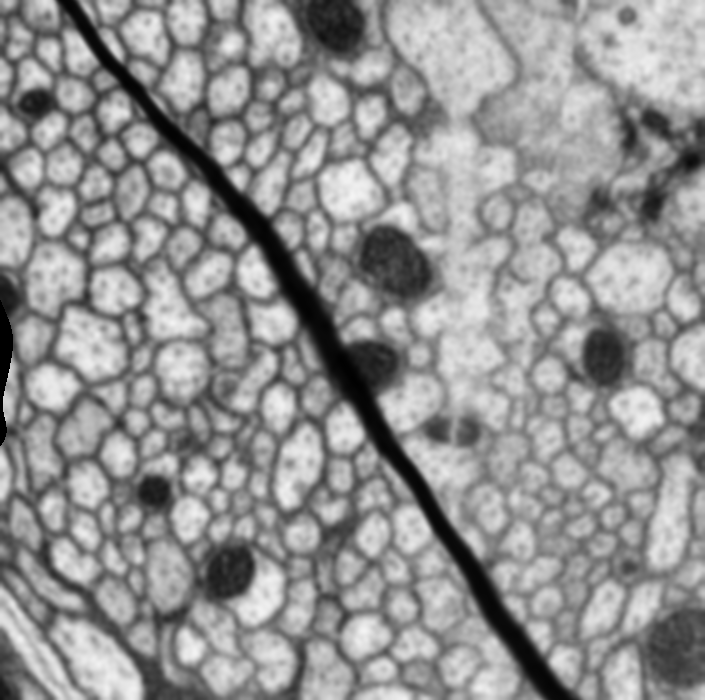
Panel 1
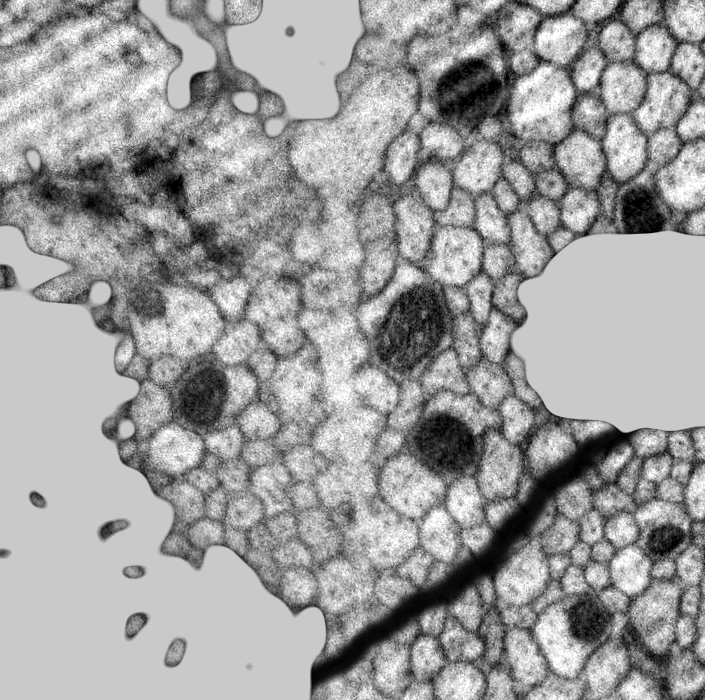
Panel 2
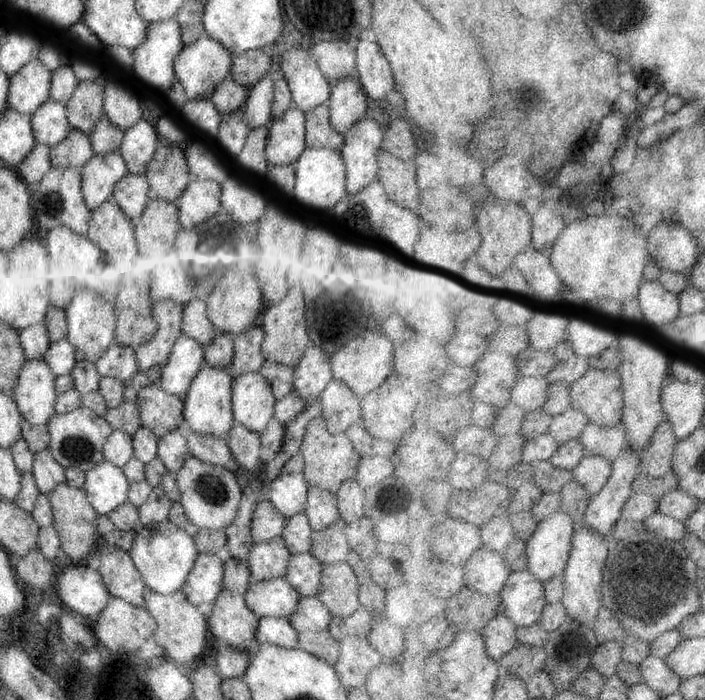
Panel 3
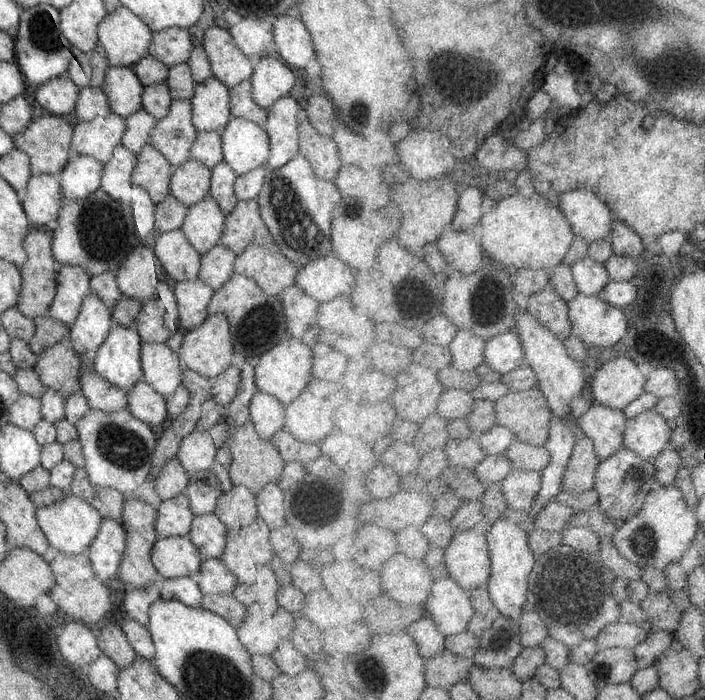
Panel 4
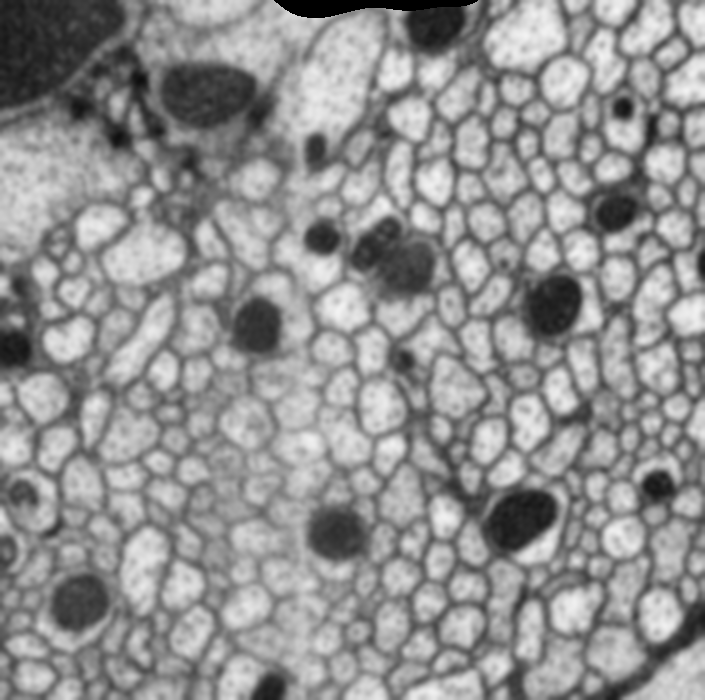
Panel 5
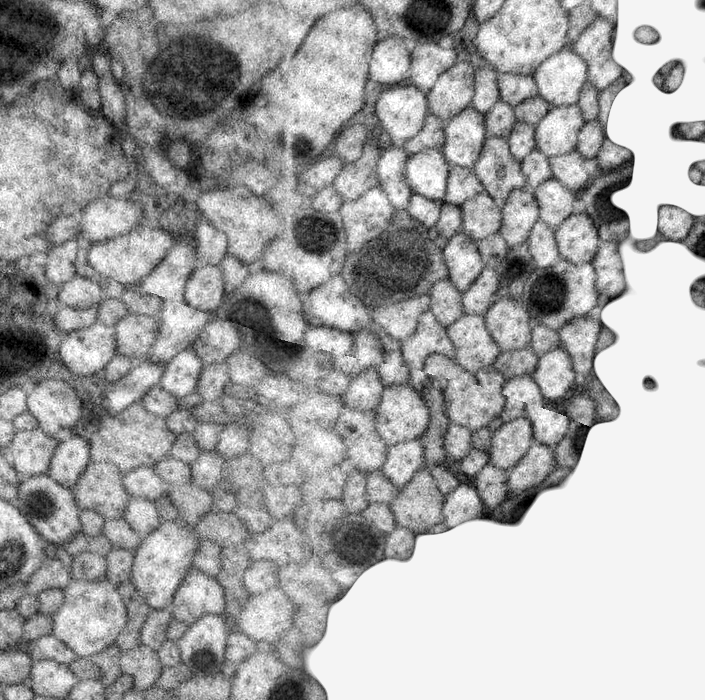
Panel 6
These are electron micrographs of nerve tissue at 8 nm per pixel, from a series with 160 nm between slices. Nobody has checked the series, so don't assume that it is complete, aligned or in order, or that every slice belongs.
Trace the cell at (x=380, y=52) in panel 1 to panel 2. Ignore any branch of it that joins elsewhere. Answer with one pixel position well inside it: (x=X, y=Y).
(x=446, y=145)

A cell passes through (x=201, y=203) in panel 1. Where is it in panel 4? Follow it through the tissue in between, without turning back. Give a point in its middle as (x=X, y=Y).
(x=11, y=117)

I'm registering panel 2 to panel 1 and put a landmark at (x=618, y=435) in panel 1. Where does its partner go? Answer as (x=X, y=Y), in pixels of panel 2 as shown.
(x=178, y=475)

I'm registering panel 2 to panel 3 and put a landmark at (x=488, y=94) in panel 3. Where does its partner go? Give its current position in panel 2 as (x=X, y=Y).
(x=302, y=171)

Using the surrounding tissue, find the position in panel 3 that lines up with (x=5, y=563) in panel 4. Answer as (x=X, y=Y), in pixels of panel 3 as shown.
(x=90, y=601)

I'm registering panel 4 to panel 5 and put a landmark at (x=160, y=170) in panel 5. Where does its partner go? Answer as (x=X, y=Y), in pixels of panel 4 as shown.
(x=511, y=151)

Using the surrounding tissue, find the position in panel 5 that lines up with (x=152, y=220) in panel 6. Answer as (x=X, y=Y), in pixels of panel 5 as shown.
(x=165, y=225)

